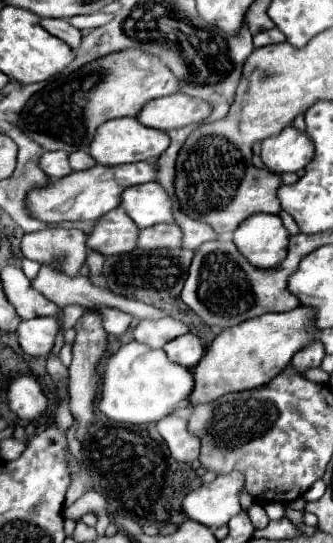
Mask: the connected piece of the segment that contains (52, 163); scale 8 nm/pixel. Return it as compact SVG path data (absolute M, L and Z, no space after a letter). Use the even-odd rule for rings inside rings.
M59 150L59 152L45 152L41 156L41 162L39 162L41 170L51 178L51 180L57 180L57 178L63 178L67 174L73 172L73 168L69 166L69 154Z

